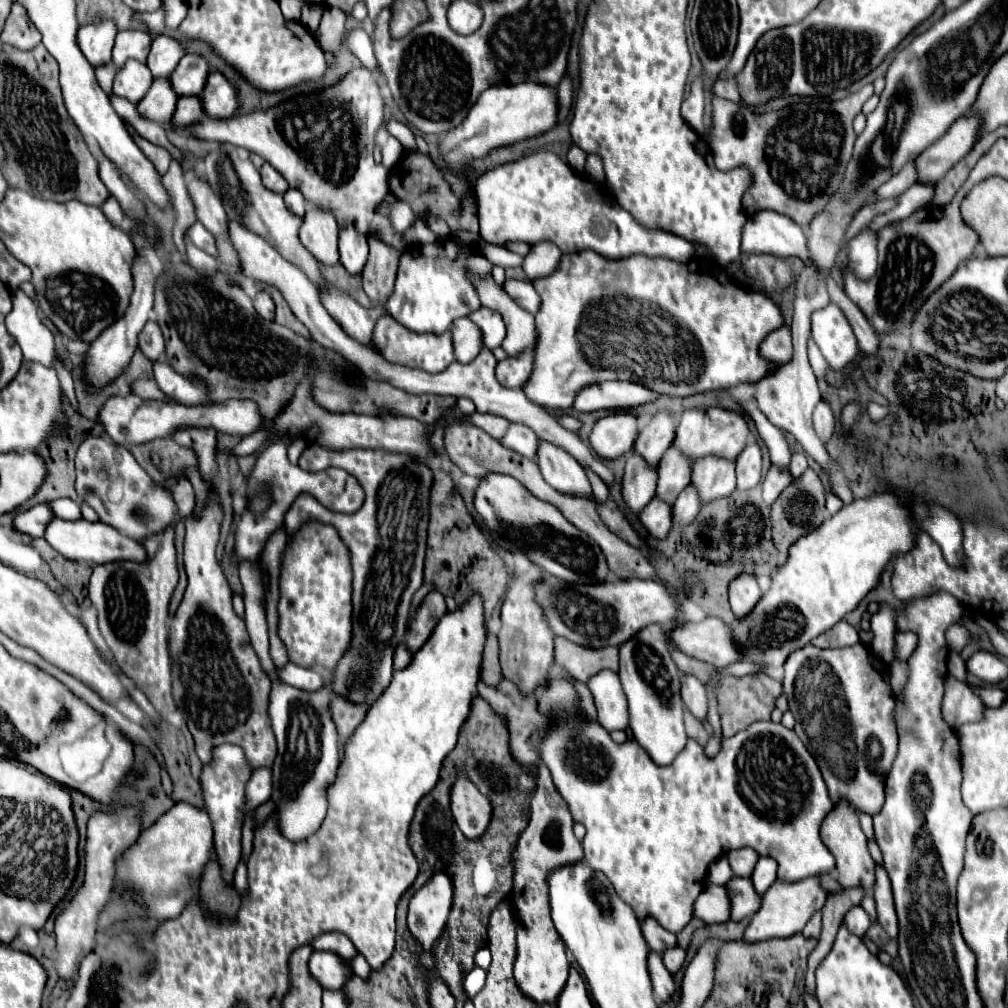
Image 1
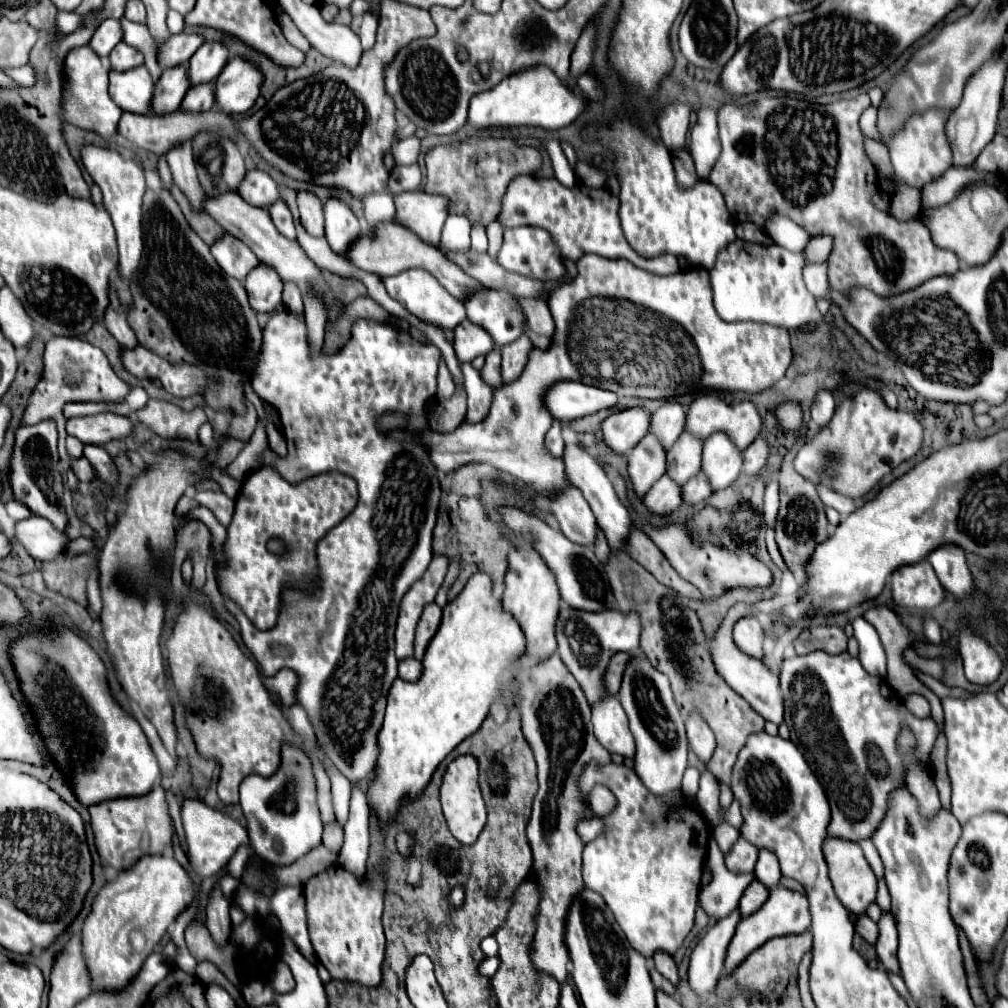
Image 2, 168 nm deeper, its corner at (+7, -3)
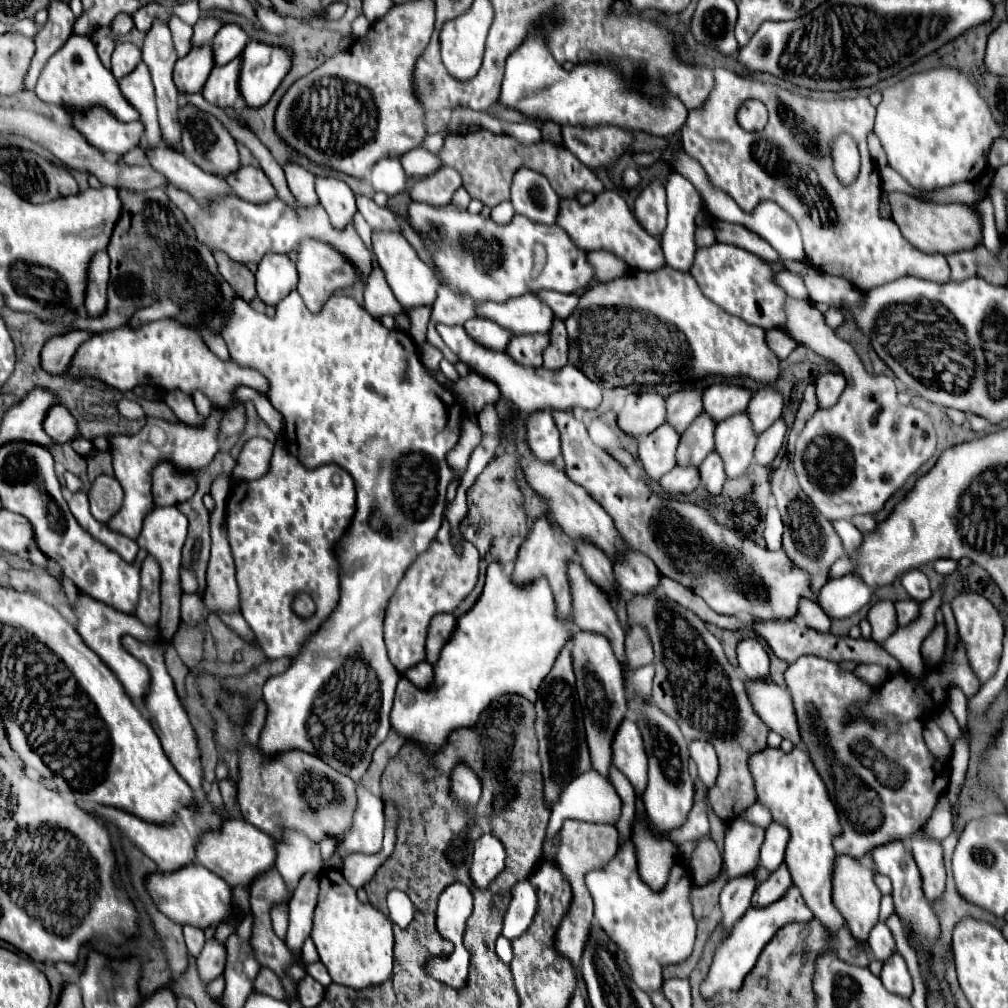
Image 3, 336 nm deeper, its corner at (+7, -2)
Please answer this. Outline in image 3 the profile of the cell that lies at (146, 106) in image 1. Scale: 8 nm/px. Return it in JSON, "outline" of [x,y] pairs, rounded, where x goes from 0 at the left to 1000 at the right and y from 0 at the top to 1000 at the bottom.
{"outline":[[[209,46],[189,48],[189,52],[176,60],[172,69],[172,81],[178,91],[193,93],[199,91],[209,67],[211,67],[211,54]]]}

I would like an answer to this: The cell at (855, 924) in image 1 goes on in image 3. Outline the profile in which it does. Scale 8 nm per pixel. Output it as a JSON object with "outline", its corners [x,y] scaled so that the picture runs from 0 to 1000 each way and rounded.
{"outline":[[[872,915],[872,917],[866,919],[866,923],[862,925],[862,931],[860,931],[860,937],[864,938],[868,950],[874,952],[874,954],[880,952],[880,948],[888,942],[886,929],[884,929],[882,921],[880,921],[876,915]]]}

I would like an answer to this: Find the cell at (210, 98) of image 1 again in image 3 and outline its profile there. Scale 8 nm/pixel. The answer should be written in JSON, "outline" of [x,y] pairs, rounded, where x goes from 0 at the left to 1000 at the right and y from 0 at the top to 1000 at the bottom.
{"outline":[[[247,42],[239,54],[237,87],[239,97],[247,107],[259,107],[279,83],[289,67],[285,50],[269,48],[257,42]]]}

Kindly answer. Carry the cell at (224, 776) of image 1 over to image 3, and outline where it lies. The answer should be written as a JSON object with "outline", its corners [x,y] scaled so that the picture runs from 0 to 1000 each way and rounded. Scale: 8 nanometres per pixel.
{"outline":[[[213,931],[205,933],[201,944],[195,948],[197,968],[207,976],[209,972],[213,972],[223,962],[223,952],[225,952],[223,937],[213,933]]]}

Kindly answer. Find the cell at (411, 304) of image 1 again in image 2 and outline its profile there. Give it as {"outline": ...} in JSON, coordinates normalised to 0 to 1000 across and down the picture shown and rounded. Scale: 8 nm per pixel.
{"outline":[[[402,267],[390,275],[382,275],[380,283],[392,299],[396,299],[406,311],[410,311],[422,320],[432,320],[441,326],[451,326],[461,316],[461,305],[457,303],[457,299],[453,299],[441,285],[438,285],[438,281],[424,269]]]}

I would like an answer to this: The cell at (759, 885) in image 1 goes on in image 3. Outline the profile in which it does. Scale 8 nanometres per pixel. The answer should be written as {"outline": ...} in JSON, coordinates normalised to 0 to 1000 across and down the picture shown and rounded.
{"outline":[[[765,815],[763,821],[759,823],[759,835],[755,841],[755,859],[761,861],[763,865],[769,865],[777,857],[777,847],[779,839],[783,833],[781,821],[775,821],[771,815]]]}

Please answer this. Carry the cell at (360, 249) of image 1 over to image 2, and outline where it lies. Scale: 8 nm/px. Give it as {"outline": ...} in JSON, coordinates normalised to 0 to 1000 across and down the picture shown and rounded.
{"outline":[[[326,195],[322,199],[322,237],[326,245],[342,253],[346,243],[358,233],[358,223],[348,205],[336,197],[336,195]]]}

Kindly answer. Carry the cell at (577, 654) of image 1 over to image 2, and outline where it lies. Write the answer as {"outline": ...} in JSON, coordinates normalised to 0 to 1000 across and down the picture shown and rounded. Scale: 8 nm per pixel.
{"outline":[[[610,648],[606,652],[606,658],[604,658],[604,664],[600,668],[600,682],[602,682],[602,688],[606,688],[608,691],[612,691],[614,688],[614,682],[616,682],[616,672],[620,668],[620,660],[624,658],[624,648]]]}

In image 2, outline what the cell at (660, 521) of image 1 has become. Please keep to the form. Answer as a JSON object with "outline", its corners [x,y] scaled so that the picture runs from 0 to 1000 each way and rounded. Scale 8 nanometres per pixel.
{"outline":[[[658,471],[646,485],[644,489],[638,493],[642,505],[648,511],[664,511],[670,503],[674,503],[678,499],[678,489],[676,489],[676,481],[672,481],[666,473]]]}

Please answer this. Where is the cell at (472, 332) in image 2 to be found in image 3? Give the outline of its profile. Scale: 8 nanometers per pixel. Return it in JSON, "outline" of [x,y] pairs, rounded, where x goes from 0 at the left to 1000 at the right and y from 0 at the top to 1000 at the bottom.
{"outline":[[[467,315],[459,321],[461,329],[465,331],[465,335],[469,335],[473,341],[491,347],[491,349],[499,349],[507,331],[501,329],[501,325],[497,325],[495,321],[489,321],[487,317],[481,315]]]}

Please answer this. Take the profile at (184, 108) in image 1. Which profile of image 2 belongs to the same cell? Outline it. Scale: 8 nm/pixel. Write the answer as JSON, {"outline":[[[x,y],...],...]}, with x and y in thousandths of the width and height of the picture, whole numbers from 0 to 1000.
{"outline":[[[213,82],[193,84],[184,94],[184,100],[180,102],[180,108],[188,112],[199,112],[213,106]]]}

